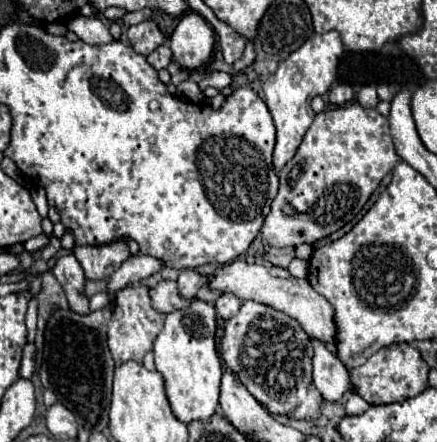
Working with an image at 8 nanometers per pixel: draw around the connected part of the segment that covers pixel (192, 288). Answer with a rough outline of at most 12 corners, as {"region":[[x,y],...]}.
{"region":[[182,270],[178,288],[194,298],[208,276],[196,270]]}

